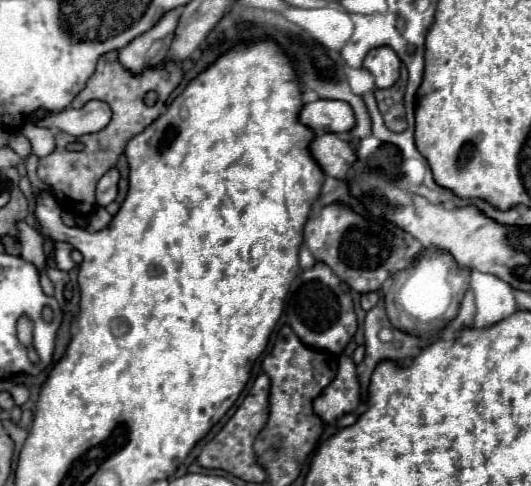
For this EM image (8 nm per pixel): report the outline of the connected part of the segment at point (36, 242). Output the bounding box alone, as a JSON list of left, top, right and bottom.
[17,221,45,273]

